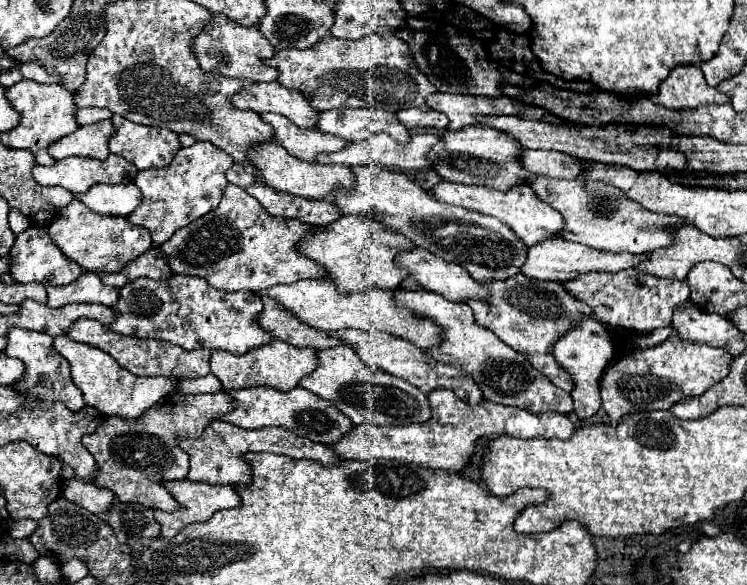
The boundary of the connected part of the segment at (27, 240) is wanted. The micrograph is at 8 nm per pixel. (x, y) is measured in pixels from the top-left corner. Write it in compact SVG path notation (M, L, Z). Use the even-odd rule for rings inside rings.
M29 227L27 231L19 233L17 241L7 257L9 257L9 273L17 283L37 281L43 285L69 285L83 273L81 267L77 267L77 263L73 263L69 257L65 257L55 247L55 243L49 239L45 227Z

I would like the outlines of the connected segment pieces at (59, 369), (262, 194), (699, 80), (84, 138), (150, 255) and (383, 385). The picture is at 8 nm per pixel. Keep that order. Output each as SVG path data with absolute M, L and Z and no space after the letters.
M9 327L9 331L7 331L7 347L5 347L3 353L9 355L9 357L15 357L15 359L21 359L25 363L23 377L17 383L11 385L11 389L15 393L25 395L23 407L29 407L35 401L61 401L71 411L79 411L79 409L85 407L81 391L71 381L69 361L53 349L53 337L51 335L29 331L29 329Z
M261 183L249 187L247 191L249 191L249 195L259 199L259 203L265 207L265 211L269 215L283 217L283 193L281 191L275 191L275 189L271 189L267 185L261 185Z
M677 67L669 79L659 85L659 91L651 95L651 99L669 109L695 109L699 105L721 105L729 103L729 97L719 93L715 87L709 87L701 69L693 67Z
M109 119L97 121L93 125L79 127L75 133L69 133L49 147L49 155L53 159L65 159L71 155L91 157L91 159L107 159L109 157L109 137L113 135L113 125Z
M151 247L151 251L147 251L145 255L139 255L119 275L101 275L103 283L111 285L111 287L123 287L125 283L129 283L129 281L133 281L137 277L151 277L151 279L171 277L169 265L165 263L161 251L157 247Z
M337 345L333 349L317 351L317 369L303 377L299 385L309 389L311 393L319 395L325 401L331 401L339 413L349 417L355 425L361 423L375 423L375 425L409 425L409 423L423 423L429 419L429 401L425 393L417 387L407 383L405 379L387 375L377 367L369 367L361 361L361 357L351 351L347 345Z

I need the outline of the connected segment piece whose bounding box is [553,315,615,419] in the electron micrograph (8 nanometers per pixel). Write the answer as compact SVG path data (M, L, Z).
M585 315L585 319L581 319L577 327L569 329L563 337L559 337L555 341L553 355L555 355L555 361L561 367L565 367L565 371L573 379L571 397L573 397L573 407L575 407L577 417L579 419L593 417L597 413L597 409L601 407L599 405L599 385L597 385L597 379L603 373L605 365L615 357L615 343L613 343L613 337L611 337L609 329L605 325L601 325L601 323L597 323L593 317Z

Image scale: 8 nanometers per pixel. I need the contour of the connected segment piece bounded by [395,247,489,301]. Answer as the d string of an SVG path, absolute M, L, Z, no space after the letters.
M413 247L409 251L399 251L395 257L397 257L395 259L397 267L403 269L403 271L407 271L407 277L415 279L423 289L443 295L445 299L451 299L451 301L467 301L467 299L487 299L489 297L487 295L487 289L483 285L479 285L477 281L473 281L461 265L447 263L447 261L435 257L433 253L429 253L423 247Z

